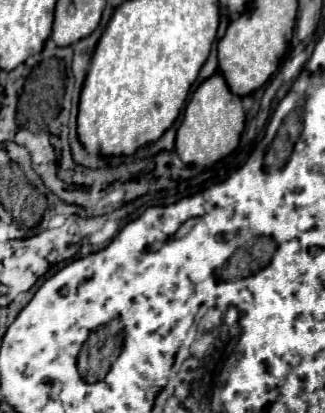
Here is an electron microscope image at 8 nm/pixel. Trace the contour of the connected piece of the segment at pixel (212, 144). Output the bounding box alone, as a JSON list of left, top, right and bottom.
[175,72,245,168]

